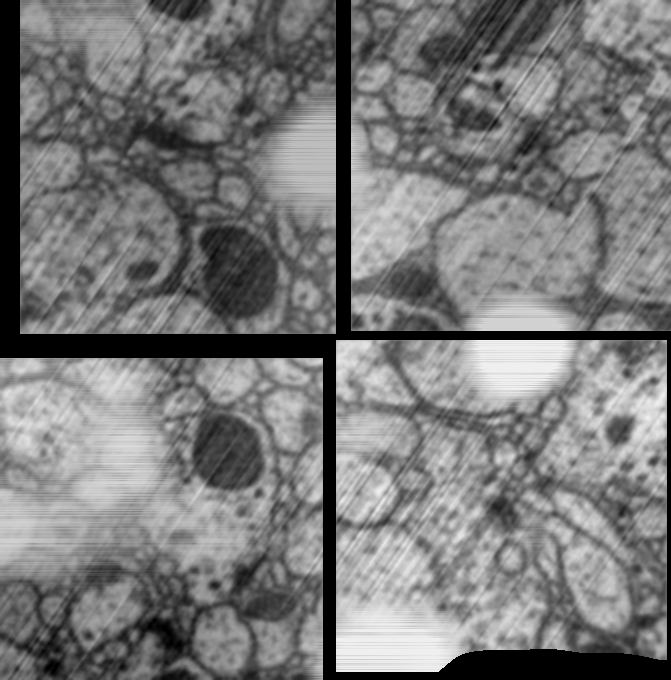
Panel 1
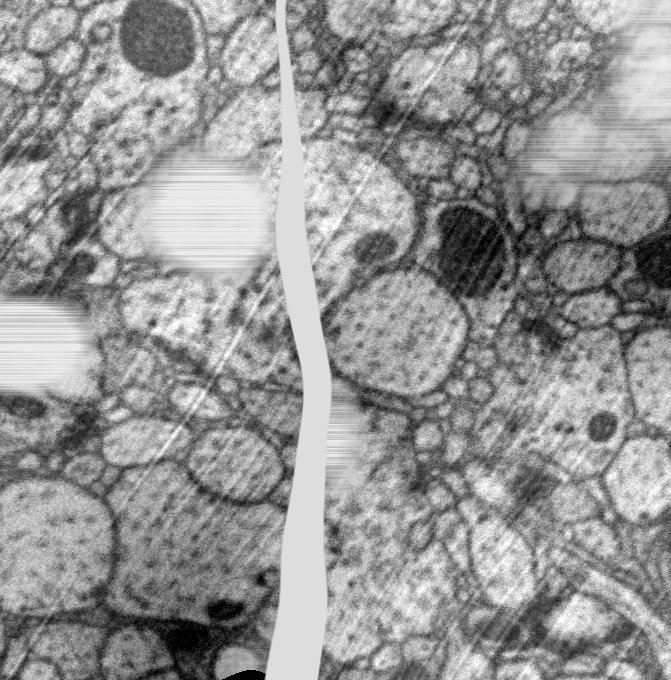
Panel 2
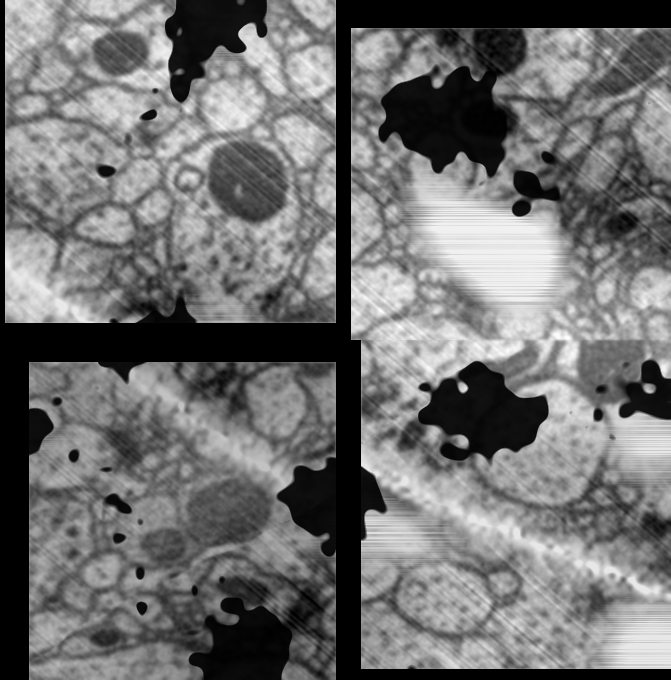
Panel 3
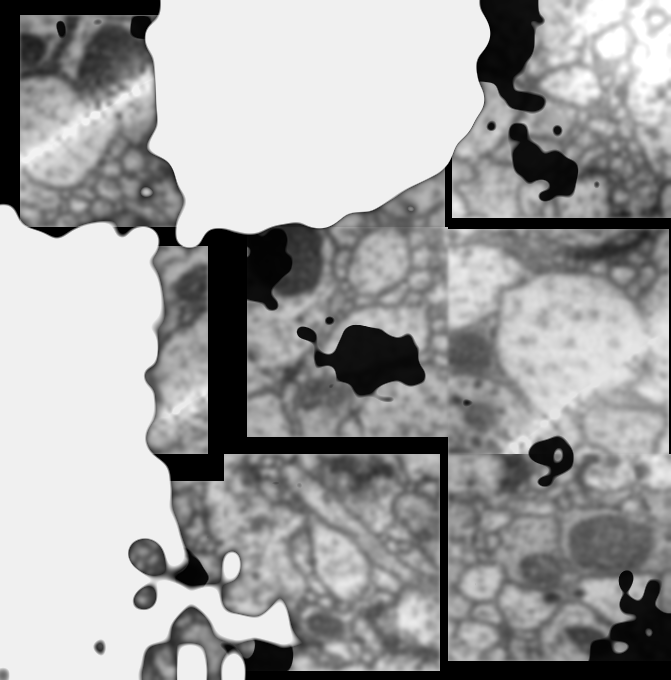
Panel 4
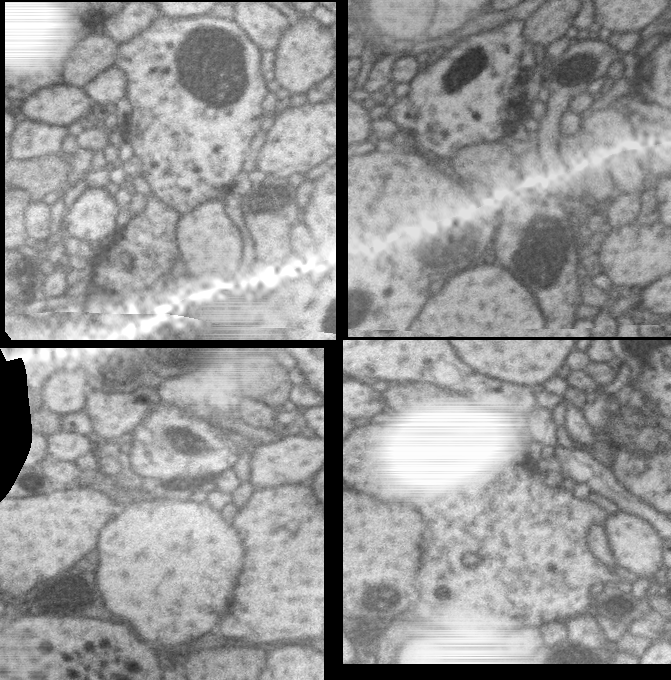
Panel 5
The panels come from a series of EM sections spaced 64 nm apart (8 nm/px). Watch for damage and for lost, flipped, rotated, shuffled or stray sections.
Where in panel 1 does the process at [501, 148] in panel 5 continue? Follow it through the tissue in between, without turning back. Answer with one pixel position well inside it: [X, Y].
[196, 179]

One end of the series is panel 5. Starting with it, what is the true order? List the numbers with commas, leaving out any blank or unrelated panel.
5, 4, 3, 2, 1

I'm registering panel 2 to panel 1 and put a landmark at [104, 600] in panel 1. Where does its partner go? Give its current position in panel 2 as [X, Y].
[14, 180]

